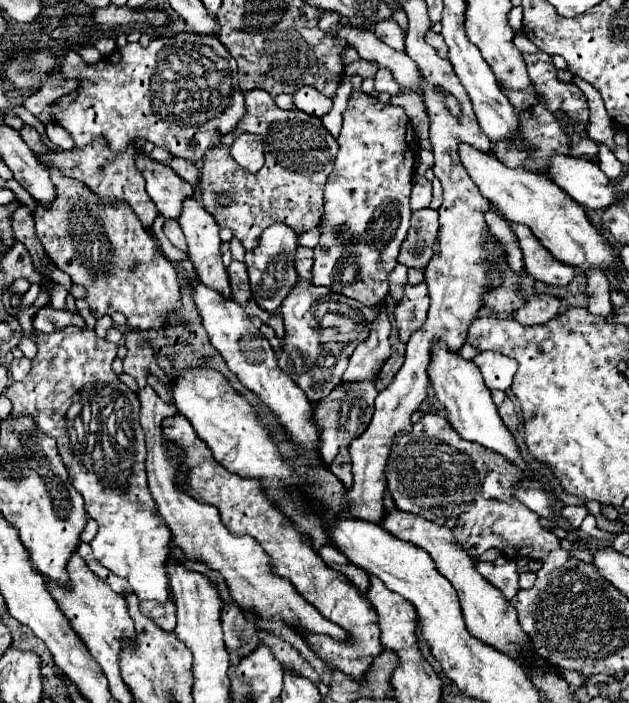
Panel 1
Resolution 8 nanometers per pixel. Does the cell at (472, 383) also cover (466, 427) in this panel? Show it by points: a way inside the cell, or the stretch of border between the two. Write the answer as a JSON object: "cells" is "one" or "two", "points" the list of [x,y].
{"cells":"one","points":[[464,412]]}

